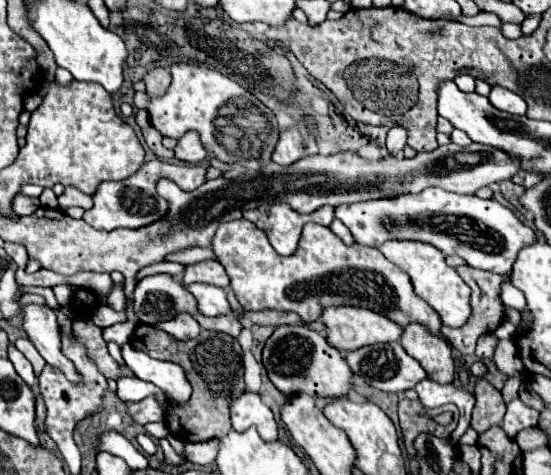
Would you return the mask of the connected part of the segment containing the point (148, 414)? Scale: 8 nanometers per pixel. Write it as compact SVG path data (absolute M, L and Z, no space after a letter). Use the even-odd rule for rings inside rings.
M154 395L142 399L140 403L128 405L128 411L130 411L132 419L138 421L140 425L152 423L152 421L164 421L164 411L162 411L162 407Z

